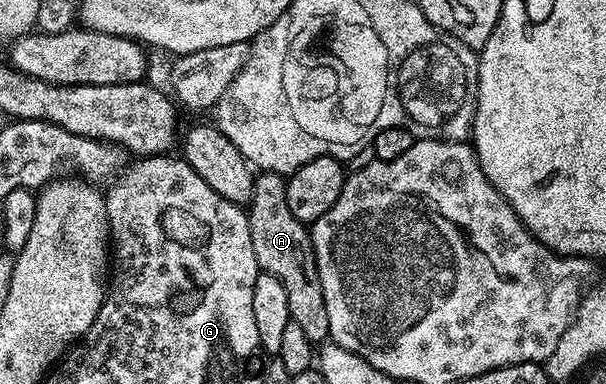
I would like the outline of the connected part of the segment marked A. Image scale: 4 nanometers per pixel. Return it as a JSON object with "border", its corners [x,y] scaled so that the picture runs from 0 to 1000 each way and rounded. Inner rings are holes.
{"border":[[[427,445],[419,464],[416,516],[409,534],[416,651],[431,706],[449,714],[469,745],[475,773],[479,833],[502,857],[521,901],[543,878],[541,807],[535,797],[535,755],[528,745],[528,703],[521,693],[518,643],[507,586],[482,557],[475,536],[474,461],[459,448]]]}

